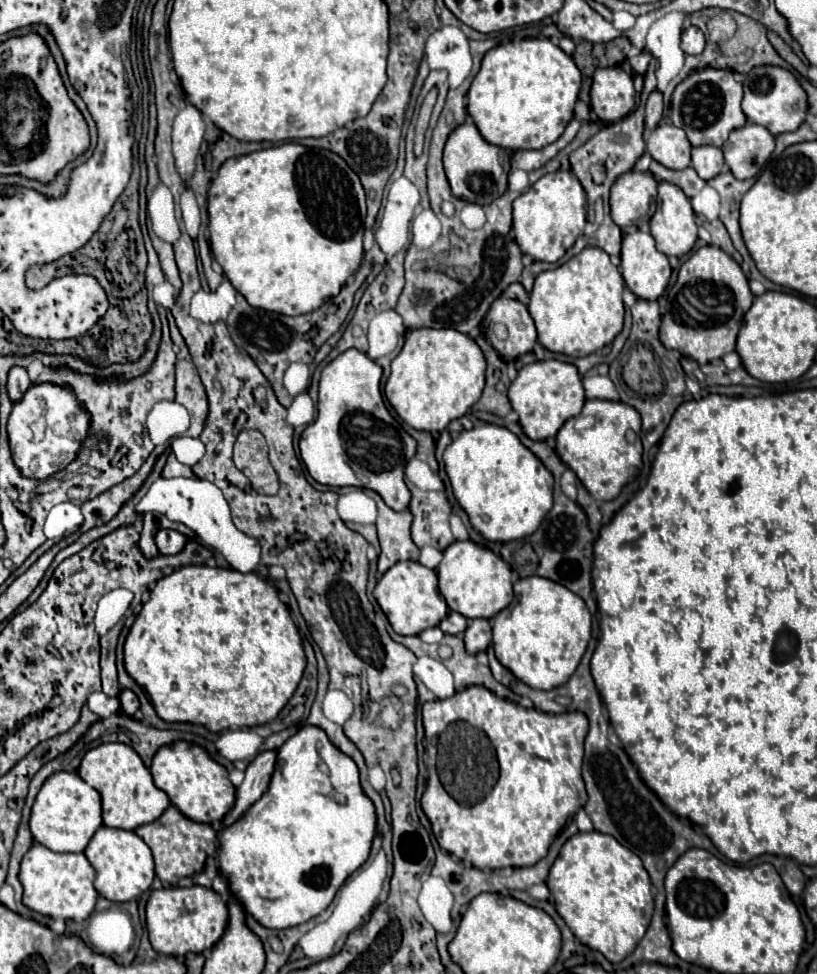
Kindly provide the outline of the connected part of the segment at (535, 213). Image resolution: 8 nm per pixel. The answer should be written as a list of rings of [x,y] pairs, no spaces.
[[[570,171],[546,173],[514,201],[512,229],[522,253],[536,261],[556,263],[582,235],[586,223],[586,193]]]

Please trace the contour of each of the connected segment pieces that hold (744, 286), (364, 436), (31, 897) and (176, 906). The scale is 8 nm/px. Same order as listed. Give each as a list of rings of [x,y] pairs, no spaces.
[[[706,245],[680,267],[674,287],[666,293],[666,301],[668,305],[662,313],[660,341],[664,347],[676,349],[704,365],[734,351],[742,317],[752,305],[754,295],[740,265],[728,253],[720,251],[720,247]]]
[[[348,349],[330,361],[320,375],[318,391],[318,417],[310,423],[300,437],[300,457],[308,473],[322,485],[334,487],[368,487],[380,493],[388,507],[394,511],[404,511],[410,503],[410,491],[404,483],[404,465],[416,453],[416,441],[400,427],[400,423],[388,413],[382,393],[380,393],[382,367],[378,367],[366,353],[358,349]]]
[[[34,843],[22,859],[20,883],[24,887],[22,903],[52,919],[72,919],[82,923],[94,911],[98,893],[94,889],[94,867],[84,853],[54,853],[40,843]]]
[[[170,887],[150,893],[146,903],[146,929],[154,951],[174,957],[186,953],[202,953],[216,945],[228,921],[228,907],[222,897],[206,887]]]

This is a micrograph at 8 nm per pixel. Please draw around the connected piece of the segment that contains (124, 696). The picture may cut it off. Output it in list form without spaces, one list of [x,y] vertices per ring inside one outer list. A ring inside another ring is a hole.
[[[122,689],[120,695],[118,695],[118,699],[120,699],[120,705],[122,705],[124,713],[130,715],[130,717],[132,717],[132,715],[138,711],[138,707],[140,707],[136,695],[134,695],[130,689]]]

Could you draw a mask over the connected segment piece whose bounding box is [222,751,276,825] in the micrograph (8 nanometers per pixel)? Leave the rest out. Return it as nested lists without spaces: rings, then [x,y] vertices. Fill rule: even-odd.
[[[262,751],[258,757],[248,765],[246,777],[236,793],[234,809],[224,817],[224,825],[232,825],[260,795],[268,789],[268,779],[272,777],[276,765],[276,751]]]

